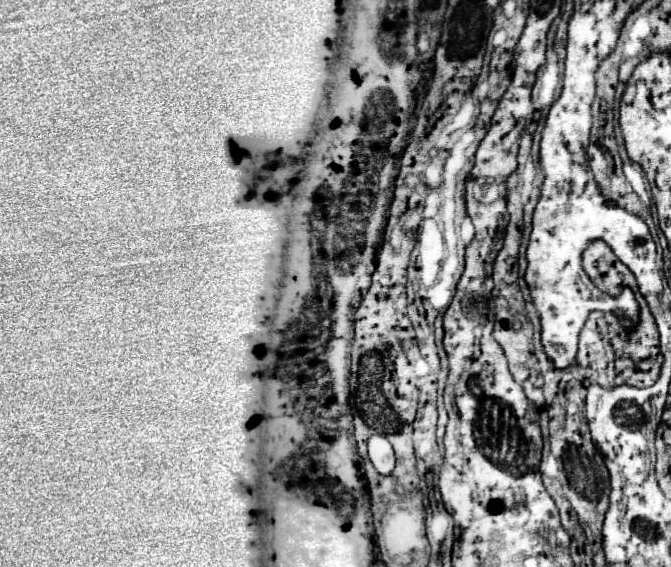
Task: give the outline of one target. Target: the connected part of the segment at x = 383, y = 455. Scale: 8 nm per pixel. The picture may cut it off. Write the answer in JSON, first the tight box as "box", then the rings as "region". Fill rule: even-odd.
{"box":[368,434,394,474],"region":[[[374,434],[370,440],[368,440],[368,454],[370,454],[370,460],[374,464],[374,468],[380,472],[380,474],[390,474],[394,470],[394,450],[390,446],[390,442],[380,436],[380,434]]]}

